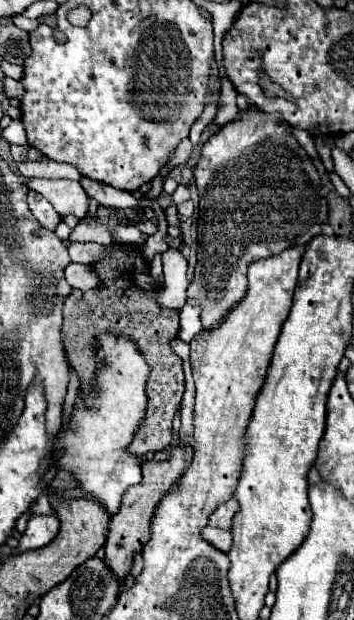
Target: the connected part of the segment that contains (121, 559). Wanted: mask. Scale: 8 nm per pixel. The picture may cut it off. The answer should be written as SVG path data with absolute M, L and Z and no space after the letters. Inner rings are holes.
M176 445L174 449L166 449L156 453L154 459L144 461L142 465L142 481L128 489L128 493L124 495L122 507L116 515L112 515L110 519L110 529L106 535L106 543L104 543L104 563L112 569L112 573L116 573L116 579L120 581L120 591L124 589L124 581L130 575L132 563L134 563L134 555L142 551L144 543L150 537L150 523L152 523L152 513L156 513L156 505L160 503L160 497L164 497L164 493L168 489L172 489L172 485L176 485L176 477L180 477L180 473L184 471L184 465L188 465L188 461L192 459L190 449Z

